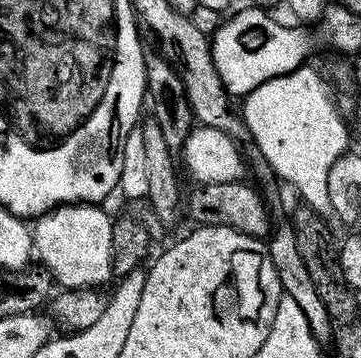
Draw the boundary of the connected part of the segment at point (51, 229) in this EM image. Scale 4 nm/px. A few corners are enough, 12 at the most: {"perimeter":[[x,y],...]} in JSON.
{"perimeter":[[95,203],[61,205],[31,229],[63,289],[113,276],[113,220]]}

